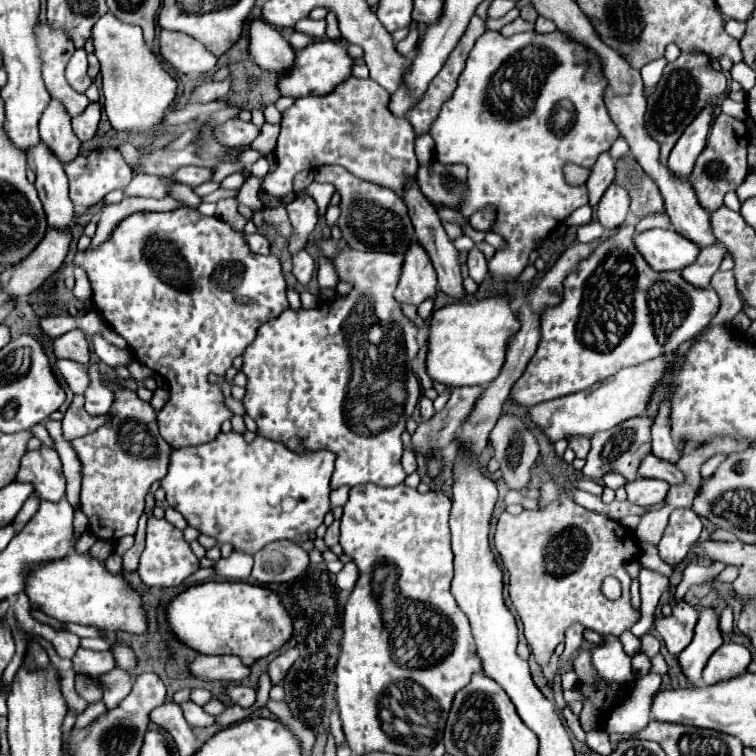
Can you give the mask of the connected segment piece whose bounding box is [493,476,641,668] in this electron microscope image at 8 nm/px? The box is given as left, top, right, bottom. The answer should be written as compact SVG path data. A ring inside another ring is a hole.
M559 476L555 482L561 488L561 494L557 496L555 502L551 502L545 510L524 509L518 516L504 511L499 516L495 538L493 538L495 548L503 560L501 564L505 566L505 570L509 570L509 598L517 614L521 616L523 634L541 668L549 664L549 658L555 652L557 644L565 640L565 630L575 622L599 634L611 634L611 636L621 636L625 630L631 630L631 626L637 622L637 610L631 606L631 596L629 596L631 580L629 574L625 572L625 564L637 560L641 554L635 532L625 528L621 522L613 522L605 514L589 512L583 506L575 504L573 490L585 490L599 496L603 492L603 486L599 486L597 482L587 478L569 480L565 476ZM607 576L615 576L623 586L623 596L615 602L607 600L601 592L601 582Z

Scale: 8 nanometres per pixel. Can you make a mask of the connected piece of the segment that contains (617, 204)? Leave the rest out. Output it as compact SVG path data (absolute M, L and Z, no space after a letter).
M611 184L597 206L597 218L599 218L601 226L605 230L617 228L627 220L627 214L629 214L629 196L627 196L625 188Z

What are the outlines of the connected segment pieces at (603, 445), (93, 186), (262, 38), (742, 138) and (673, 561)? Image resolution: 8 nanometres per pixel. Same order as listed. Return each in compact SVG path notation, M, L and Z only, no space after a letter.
M645 414L645 416L629 418L623 424L617 424L615 428L609 428L605 432L597 432L591 438L591 450L589 450L583 474L589 478L601 478L603 474L617 470L617 472L623 472L623 476L627 476L629 482L635 480L641 460L647 454L651 454L651 426L653 426L653 418Z
M115 148L91 152L89 156L77 156L69 164L65 164L65 174L69 178L69 194L71 194L73 204L83 206L83 208L89 208L89 206L101 202L105 198L105 194L109 194L111 190L127 186L133 178L131 168L127 166L123 156Z
M251 22L251 56L265 70L273 74L285 74L295 62L295 50L291 44L269 24Z
M719 114L711 122L707 146L699 154L695 168L689 176L689 182L697 194L697 200L707 212L715 212L717 208L721 208L723 196L727 192L735 192L745 182L747 174L751 172L749 164L747 164L747 144L749 144L749 130L743 120L727 116L727 114Z
M681 508L669 516L669 524L663 532L661 542L657 544L659 556L669 564L677 566L685 560L691 546L699 540L701 520L693 510Z

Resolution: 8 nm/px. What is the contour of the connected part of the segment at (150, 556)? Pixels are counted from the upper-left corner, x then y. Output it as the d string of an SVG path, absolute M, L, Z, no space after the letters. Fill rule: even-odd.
M151 516L147 520L147 544L139 560L139 576L143 584L147 586L157 586L157 588L169 588L169 586L179 586L187 576L197 572L199 560L191 552L189 542L183 538L183 532L177 530L173 524L169 524L165 518L155 518Z

